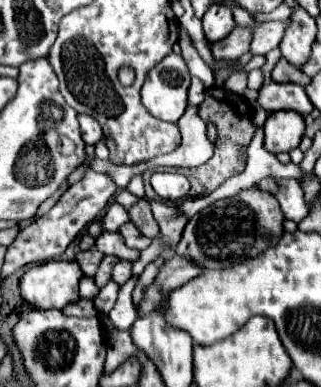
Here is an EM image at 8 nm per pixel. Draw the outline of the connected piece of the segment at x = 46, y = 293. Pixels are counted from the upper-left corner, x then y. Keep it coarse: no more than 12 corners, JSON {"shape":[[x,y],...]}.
{"shape":[[75,259],[47,261],[21,277],[21,295],[37,309],[79,299]]}

